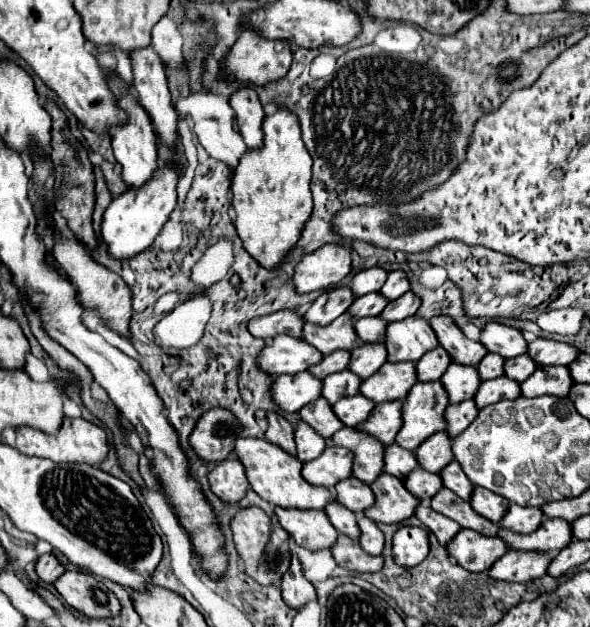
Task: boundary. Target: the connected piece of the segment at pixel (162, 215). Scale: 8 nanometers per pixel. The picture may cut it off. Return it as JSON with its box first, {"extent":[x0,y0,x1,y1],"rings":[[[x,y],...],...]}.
{"extent":[102,163,180,259],"rings":[[[166,163],[164,167],[158,167],[152,173],[152,179],[144,183],[142,187],[134,187],[118,195],[108,209],[104,211],[104,221],[102,221],[102,239],[108,243],[108,251],[116,259],[128,259],[132,255],[142,253],[148,249],[164,223],[168,221],[170,213],[176,207],[178,201],[178,179],[180,179],[180,165],[178,163]]]}

